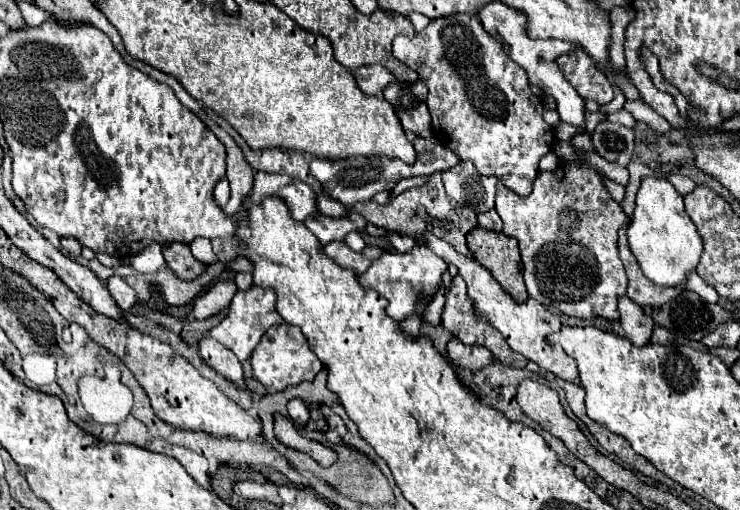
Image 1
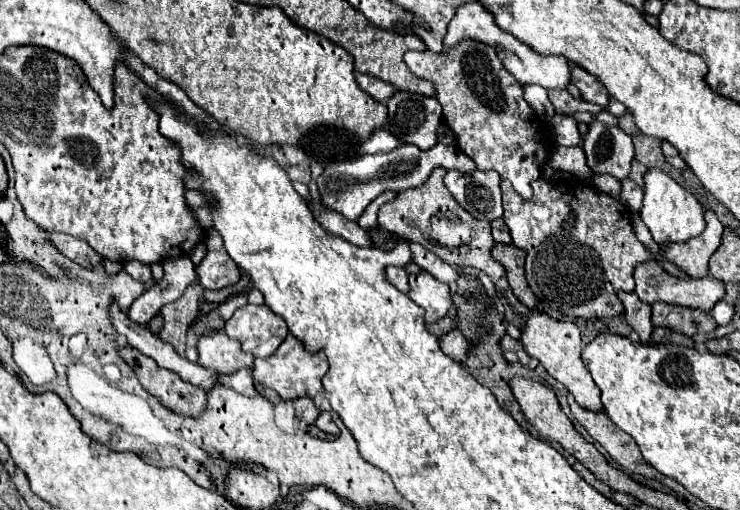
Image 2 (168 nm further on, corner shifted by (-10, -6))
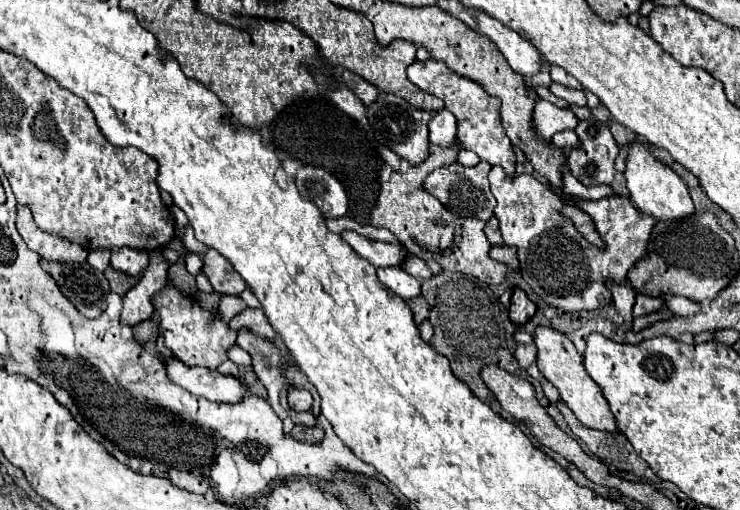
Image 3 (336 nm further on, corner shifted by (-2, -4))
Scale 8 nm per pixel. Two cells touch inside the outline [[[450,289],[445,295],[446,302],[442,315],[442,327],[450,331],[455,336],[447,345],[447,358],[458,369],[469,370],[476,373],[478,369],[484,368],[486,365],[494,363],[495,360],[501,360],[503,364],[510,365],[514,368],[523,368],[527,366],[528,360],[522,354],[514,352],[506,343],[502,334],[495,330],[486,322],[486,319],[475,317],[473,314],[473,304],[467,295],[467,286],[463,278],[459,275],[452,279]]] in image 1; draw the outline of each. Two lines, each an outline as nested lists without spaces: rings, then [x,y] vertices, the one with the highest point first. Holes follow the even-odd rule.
[[[457,275],[452,279],[451,284],[452,285],[449,287],[450,289],[447,290],[447,295],[445,295],[446,302],[443,308],[442,327],[450,331],[451,334],[453,334],[455,338],[458,338],[458,340],[461,340],[463,344],[484,346],[484,348],[487,348],[497,360],[501,360],[503,364],[510,365],[510,367],[514,368],[523,368],[527,366],[528,360],[525,356],[522,356],[522,354],[518,352],[514,352],[498,330],[495,330],[489,322],[486,322],[486,319],[475,317],[473,314],[472,300],[470,300],[469,295],[467,295],[467,286],[463,278]]]
[[[452,338],[448,342],[447,358],[456,368],[464,368],[464,370],[469,370],[473,373],[497,360],[484,346],[466,345],[458,338]]]

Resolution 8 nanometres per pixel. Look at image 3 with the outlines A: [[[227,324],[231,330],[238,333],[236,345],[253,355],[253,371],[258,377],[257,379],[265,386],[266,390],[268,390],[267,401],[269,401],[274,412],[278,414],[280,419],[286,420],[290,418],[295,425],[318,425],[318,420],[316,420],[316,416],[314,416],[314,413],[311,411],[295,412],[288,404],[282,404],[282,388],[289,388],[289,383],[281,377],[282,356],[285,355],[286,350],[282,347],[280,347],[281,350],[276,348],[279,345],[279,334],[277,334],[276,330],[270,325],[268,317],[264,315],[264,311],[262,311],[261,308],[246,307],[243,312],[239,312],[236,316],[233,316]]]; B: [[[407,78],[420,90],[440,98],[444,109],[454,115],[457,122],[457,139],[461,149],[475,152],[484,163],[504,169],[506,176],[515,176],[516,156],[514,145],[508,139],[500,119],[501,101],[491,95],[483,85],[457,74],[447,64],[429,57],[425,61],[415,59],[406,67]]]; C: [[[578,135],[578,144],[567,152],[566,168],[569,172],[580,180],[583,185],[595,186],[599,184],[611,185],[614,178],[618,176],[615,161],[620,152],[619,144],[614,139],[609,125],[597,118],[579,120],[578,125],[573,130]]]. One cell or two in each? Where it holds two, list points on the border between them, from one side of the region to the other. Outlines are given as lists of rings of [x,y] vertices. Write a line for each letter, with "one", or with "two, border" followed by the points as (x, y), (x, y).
A: two, border (237, 332), (239, 330), (247, 330), (262, 338), (277, 342)
B: one
C: one

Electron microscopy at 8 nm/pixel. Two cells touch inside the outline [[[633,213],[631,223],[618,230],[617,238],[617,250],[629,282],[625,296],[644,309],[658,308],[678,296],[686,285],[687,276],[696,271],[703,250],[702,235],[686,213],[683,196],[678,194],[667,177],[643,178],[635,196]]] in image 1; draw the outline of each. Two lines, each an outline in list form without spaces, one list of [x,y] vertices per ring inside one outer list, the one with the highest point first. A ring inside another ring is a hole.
[[[667,177],[643,178],[635,196],[634,214],[627,227],[627,241],[640,271],[660,287],[685,287],[687,276],[696,271],[703,250],[702,235],[686,213],[683,196]]]
[[[627,227],[618,230],[617,250],[629,282],[625,296],[628,296],[632,302],[639,304],[644,309],[649,307],[658,308],[680,294],[681,287],[657,286],[640,271],[628,247]]]

